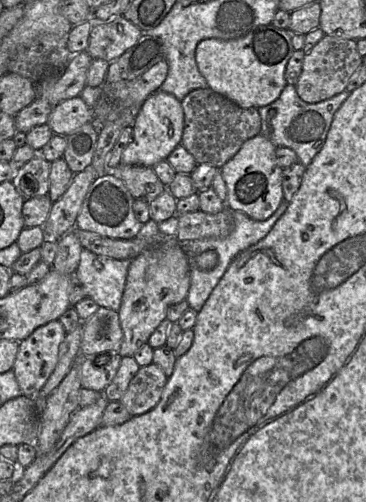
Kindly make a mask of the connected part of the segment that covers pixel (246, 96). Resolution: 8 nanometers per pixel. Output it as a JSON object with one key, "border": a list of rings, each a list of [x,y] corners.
{"border":[[[268,24],[235,39],[204,39],[198,43],[195,57],[210,89],[242,108],[260,108],[275,101],[287,85],[286,65],[294,50],[288,29]]]}

